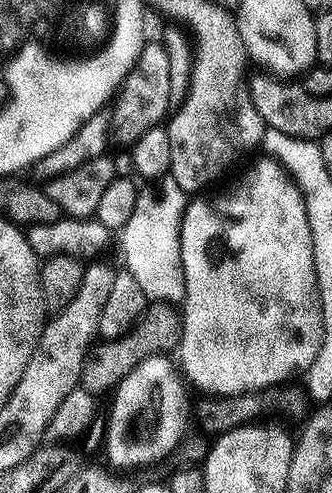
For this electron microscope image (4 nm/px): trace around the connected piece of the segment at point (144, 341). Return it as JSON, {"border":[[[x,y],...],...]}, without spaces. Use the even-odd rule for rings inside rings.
{"border":[[[154,301],[145,309],[144,314],[136,320],[132,329],[120,337],[100,339],[91,346],[90,352],[82,367],[79,384],[97,395],[111,394],[142,359],[150,359],[159,353],[167,354],[180,344],[180,322],[182,313],[175,304],[166,301]],[[172,349],[172,350],[168,350]]]}

